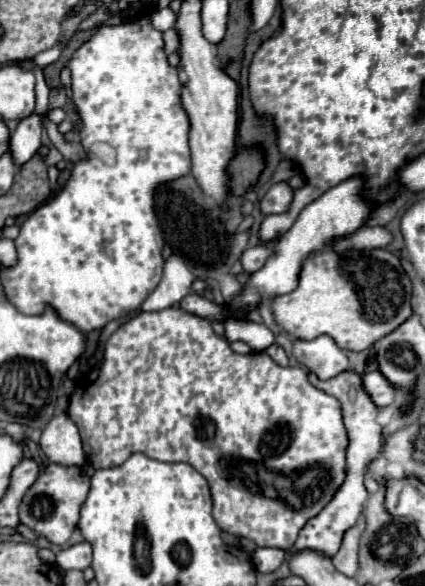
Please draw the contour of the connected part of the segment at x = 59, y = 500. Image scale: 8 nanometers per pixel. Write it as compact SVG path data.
M50 463L44 473L36 479L36 483L26 491L20 503L20 523L34 529L38 535L46 537L50 543L64 545L72 531L78 525L82 503L90 491L90 477L82 467L64 467Z

